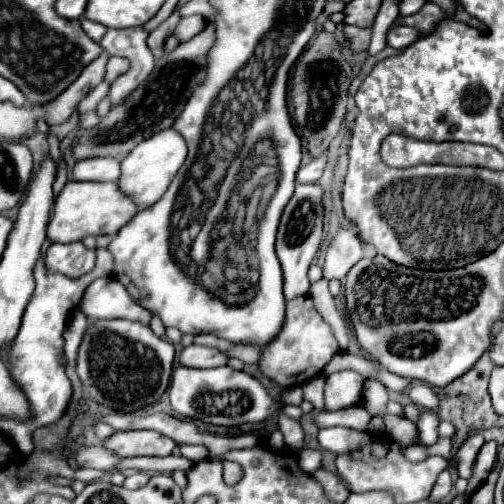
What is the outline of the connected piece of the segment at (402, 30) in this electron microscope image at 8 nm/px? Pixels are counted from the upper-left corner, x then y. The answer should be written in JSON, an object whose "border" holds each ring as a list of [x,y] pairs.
{"border":[[[398,26],[398,28],[392,28],[388,32],[388,46],[394,46],[396,50],[402,50],[402,48],[408,48],[410,44],[414,44],[422,36],[424,34],[420,30],[416,30],[416,28]]]}

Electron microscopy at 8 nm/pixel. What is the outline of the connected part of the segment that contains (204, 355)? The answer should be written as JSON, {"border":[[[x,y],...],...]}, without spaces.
{"border":[[[190,344],[188,348],[182,350],[178,362],[186,368],[214,368],[214,366],[224,366],[228,356],[216,348],[206,348],[206,346],[196,346]]]}

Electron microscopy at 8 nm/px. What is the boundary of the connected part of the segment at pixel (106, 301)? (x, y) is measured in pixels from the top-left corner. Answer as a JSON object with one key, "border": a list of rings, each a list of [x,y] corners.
{"border":[[[98,278],[84,292],[78,309],[88,316],[96,318],[130,318],[136,322],[150,322],[150,312],[136,304],[126,288],[114,278]]]}

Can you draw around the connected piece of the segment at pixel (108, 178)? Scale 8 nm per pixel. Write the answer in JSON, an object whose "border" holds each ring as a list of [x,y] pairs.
{"border":[[[114,158],[78,160],[72,176],[78,182],[116,182],[120,176],[120,162]]]}

